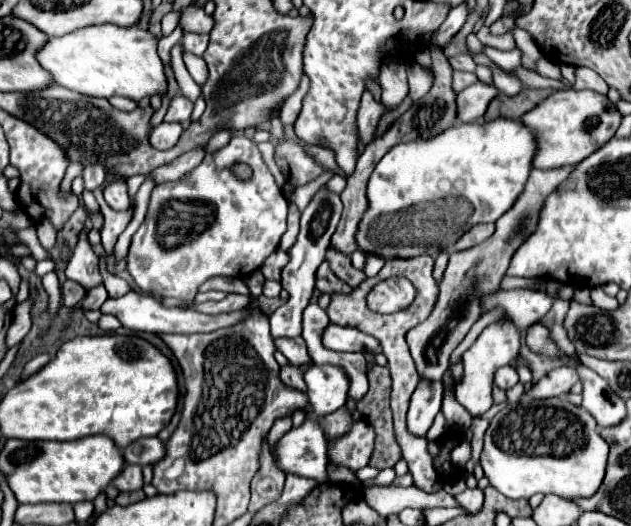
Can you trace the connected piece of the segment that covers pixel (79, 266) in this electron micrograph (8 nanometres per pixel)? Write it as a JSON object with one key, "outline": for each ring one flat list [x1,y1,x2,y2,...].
{"outline":[[83,227,83,231,79,233,79,241,73,249,73,257,69,259,69,265,65,269,65,275,69,279,81,283,85,289,91,289,101,283,101,275,99,275,99,267,97,267,99,257,95,255,93,247,89,245,87,235,89,235,89,229]]}

